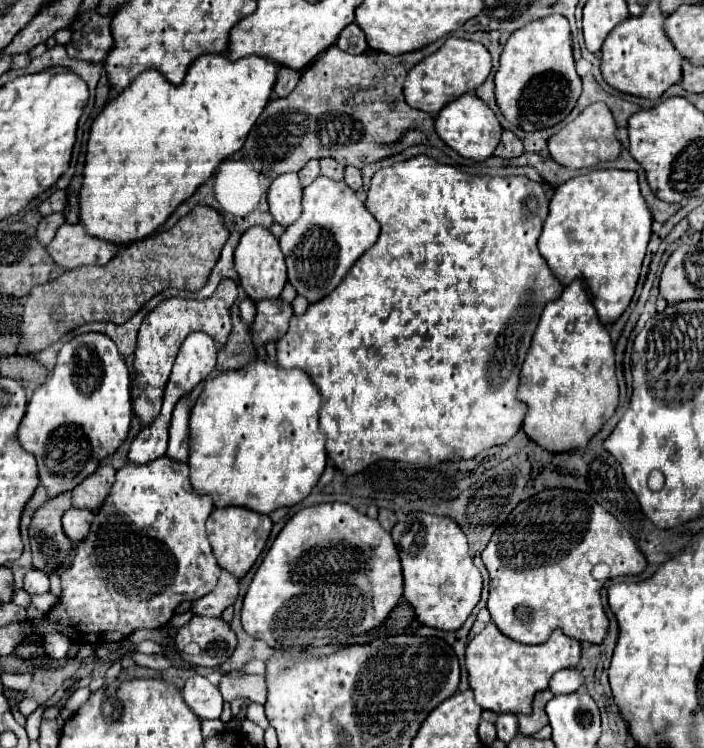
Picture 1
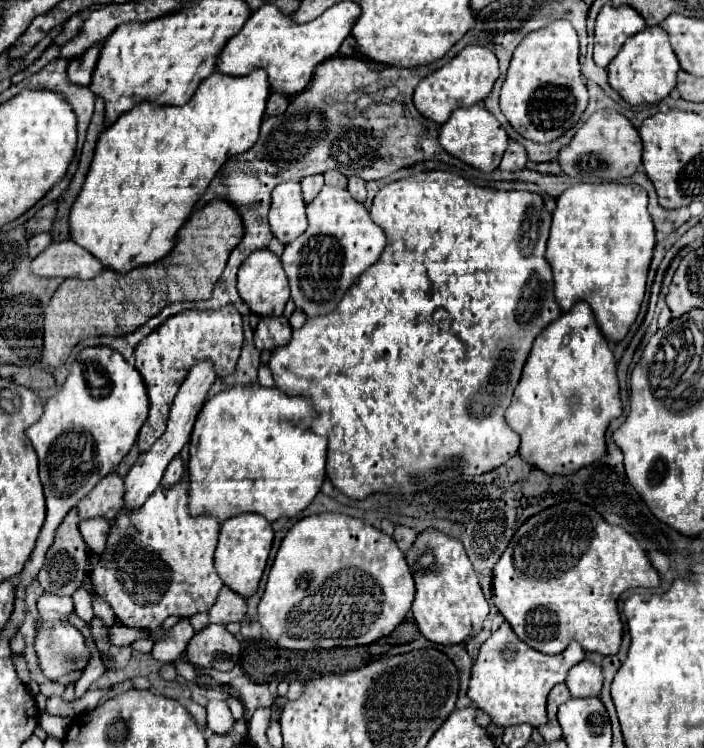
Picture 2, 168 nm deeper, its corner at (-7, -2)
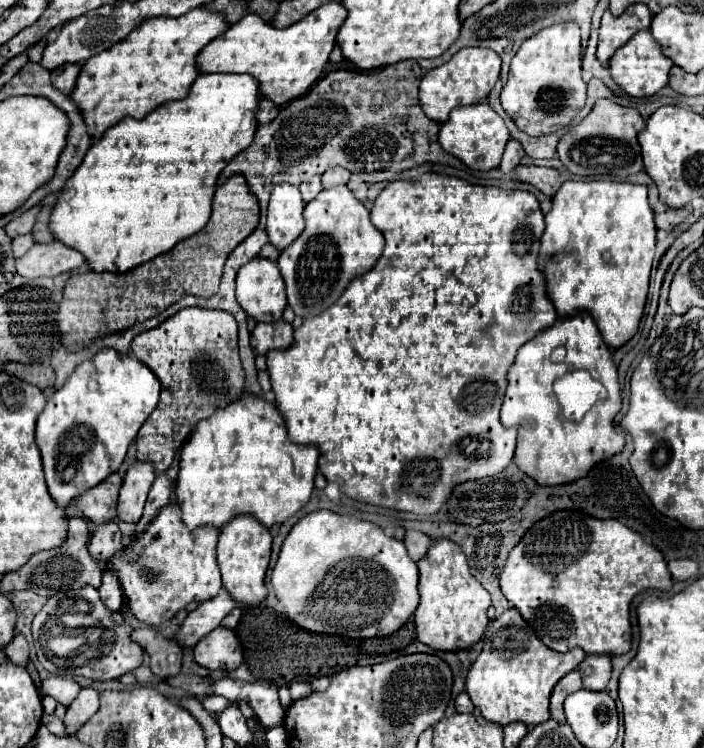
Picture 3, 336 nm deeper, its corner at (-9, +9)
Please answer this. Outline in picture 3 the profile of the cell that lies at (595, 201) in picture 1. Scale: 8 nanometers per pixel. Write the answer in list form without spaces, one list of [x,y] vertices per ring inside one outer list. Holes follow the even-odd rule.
[[[565,181],[553,197],[553,209],[545,215],[545,223],[547,229],[541,237],[539,267],[545,273],[547,295],[553,301],[557,313],[569,317],[573,313],[587,311],[597,321],[597,327],[601,329],[601,335],[609,347],[621,347],[637,333],[655,253],[657,229],[647,201],[647,185],[615,181]]]

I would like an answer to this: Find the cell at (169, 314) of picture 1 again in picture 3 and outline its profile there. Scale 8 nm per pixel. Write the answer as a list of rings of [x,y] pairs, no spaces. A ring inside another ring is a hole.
[[[185,307],[155,329],[139,333],[131,343],[131,351],[161,381],[159,403],[135,439],[137,459],[155,463],[155,473],[163,473],[173,463],[193,425],[211,417],[217,407],[229,405],[245,391],[245,373],[237,349],[237,321],[227,311]]]

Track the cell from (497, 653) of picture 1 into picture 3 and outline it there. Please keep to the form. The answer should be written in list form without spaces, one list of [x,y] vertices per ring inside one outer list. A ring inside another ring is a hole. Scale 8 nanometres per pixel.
[[[507,609],[499,615],[485,633],[483,651],[467,673],[465,691],[469,693],[481,715],[493,723],[507,725],[523,721],[527,725],[539,725],[549,719],[549,695],[555,683],[573,671],[585,657],[585,651],[575,647],[567,653],[559,653],[543,645],[529,629],[517,609]]]

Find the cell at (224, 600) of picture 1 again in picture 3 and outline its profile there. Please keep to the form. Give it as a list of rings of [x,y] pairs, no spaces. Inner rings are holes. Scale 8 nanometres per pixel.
[[[223,587],[217,597],[203,601],[195,611],[191,611],[187,615],[187,619],[181,623],[181,631],[179,631],[177,639],[183,645],[193,647],[201,637],[205,637],[215,627],[219,627],[223,617],[229,615],[235,607],[239,607],[239,603]]]

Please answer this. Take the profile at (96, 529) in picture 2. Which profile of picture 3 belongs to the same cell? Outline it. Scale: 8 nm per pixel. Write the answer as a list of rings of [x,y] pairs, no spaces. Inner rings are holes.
[[[105,521],[101,525],[97,525],[91,543],[89,543],[89,553],[97,559],[97,561],[107,561],[109,555],[117,553],[117,549],[121,549],[121,531],[117,527],[115,521]]]

